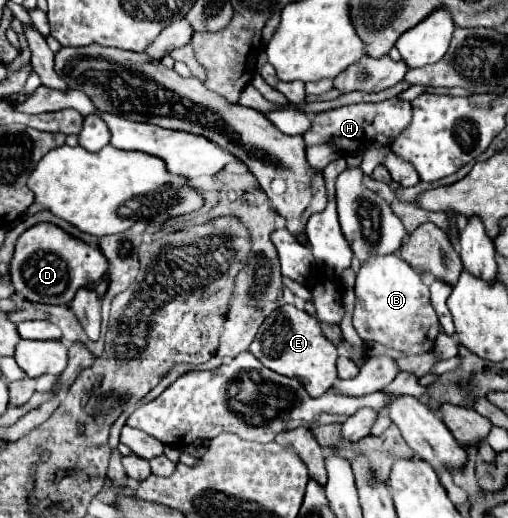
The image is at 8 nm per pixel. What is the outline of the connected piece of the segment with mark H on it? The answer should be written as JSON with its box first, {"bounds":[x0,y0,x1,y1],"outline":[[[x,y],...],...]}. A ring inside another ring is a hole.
{"bounds":[302,95,412,153],"outline":[[[396,95],[380,103],[354,103],[332,111],[316,113],[312,117],[312,127],[302,135],[302,139],[306,147],[332,145],[342,153],[356,153],[366,143],[372,143],[378,135],[384,135],[386,139],[394,141],[404,131],[404,127],[408,127],[408,121],[412,121],[412,105],[410,101],[402,101],[400,95]]]}

